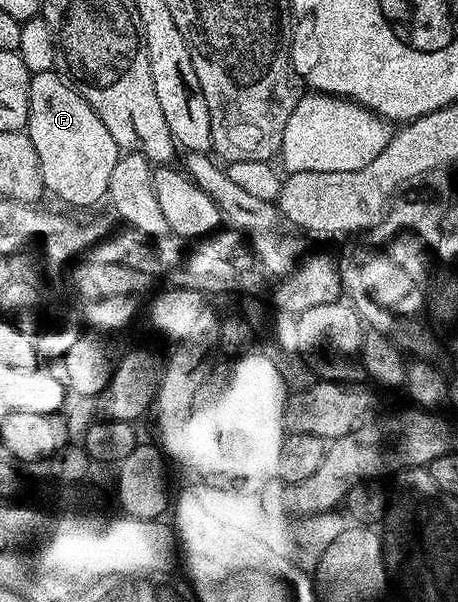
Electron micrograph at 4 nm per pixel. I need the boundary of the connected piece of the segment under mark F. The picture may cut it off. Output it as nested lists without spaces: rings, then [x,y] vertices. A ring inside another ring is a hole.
[[[58,72],[37,73],[31,78],[29,115],[25,131],[37,147],[41,159],[43,188],[60,197],[67,205],[95,205],[106,198],[113,167],[117,167],[121,150],[113,143],[109,127],[101,123],[97,111]]]

